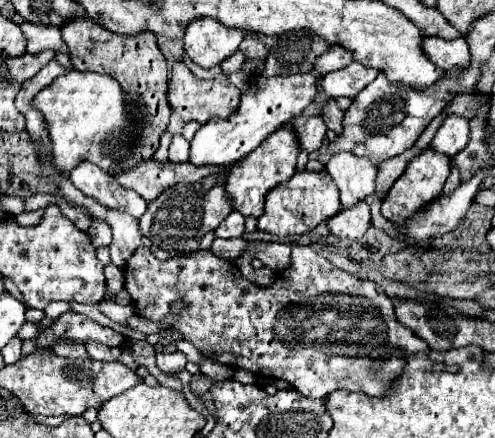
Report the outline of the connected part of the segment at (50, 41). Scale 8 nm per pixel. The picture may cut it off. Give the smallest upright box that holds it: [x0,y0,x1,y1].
[20,24,68,52]

